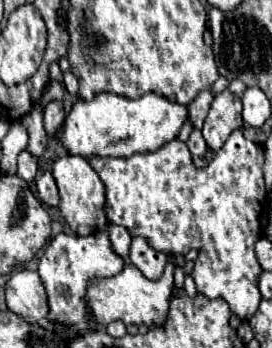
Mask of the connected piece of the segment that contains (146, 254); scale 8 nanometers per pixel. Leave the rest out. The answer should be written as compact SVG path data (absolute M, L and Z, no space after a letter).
M135 236L131 242L131 250L129 250L129 260L131 264L135 264L149 280L159 280L163 274L163 268L167 264L167 256L163 252L155 252L155 248L151 248L147 244L147 240L143 240L141 236Z

